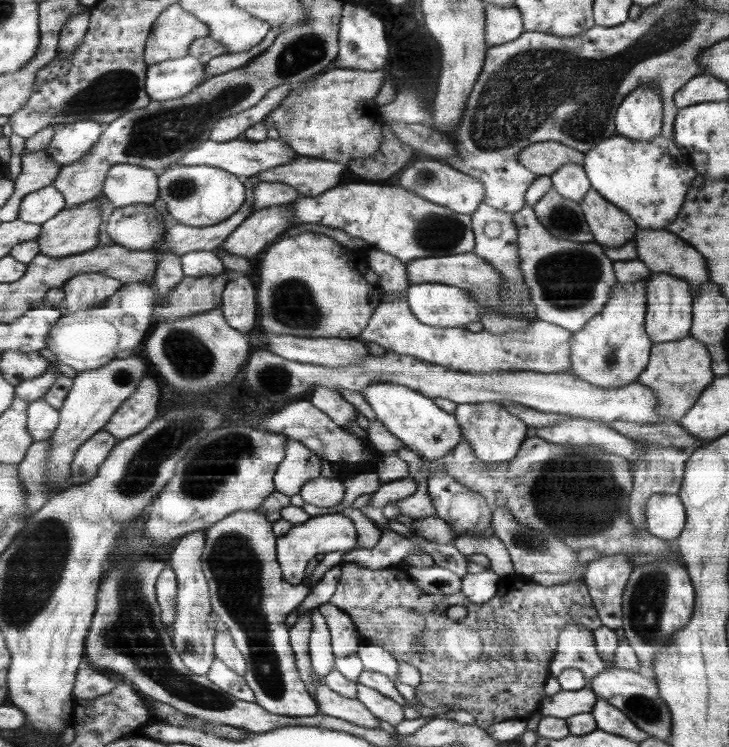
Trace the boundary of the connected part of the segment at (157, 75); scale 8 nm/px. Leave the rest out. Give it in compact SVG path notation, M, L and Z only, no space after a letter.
M188 56L149 67L147 91L153 100L172 100L190 95L207 80L209 61Z

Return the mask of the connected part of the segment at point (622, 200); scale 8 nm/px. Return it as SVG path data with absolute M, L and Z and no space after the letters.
M615 133L586 154L583 168L592 188L628 213L631 220L643 229L667 229L675 223L696 176L689 155L676 148L672 139L662 135L644 142Z

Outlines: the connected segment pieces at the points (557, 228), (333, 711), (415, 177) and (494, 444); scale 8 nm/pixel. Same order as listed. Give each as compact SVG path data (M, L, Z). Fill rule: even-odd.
M548 190L533 208L536 217L553 235L581 243L595 240L579 203L564 198L556 190Z
M312 673L314 681L314 687L316 687L316 701L318 701L319 713L333 716L334 718L341 718L354 724L365 726L366 728L370 727L379 727L379 718L375 717L366 707L364 707L356 698L356 696L340 696L340 694L336 694L336 692L330 691L324 684L324 680L320 675L316 673Z
M440 160L417 161L410 168L403 171L402 176L400 176L400 184L404 184L404 186L401 186L402 188L424 197L433 204L440 204L445 208L454 209L458 213L471 216L486 198L486 189L480 183L480 180L470 177L468 174L462 173Z
M480 402L474 404L458 404L454 410L456 421L463 430L463 440L474 448L475 455L485 464L491 462L507 462L515 458L524 443L524 440L531 433L516 416L510 414L501 403Z

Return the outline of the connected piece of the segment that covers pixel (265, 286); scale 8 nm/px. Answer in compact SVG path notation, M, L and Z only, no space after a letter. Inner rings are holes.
M306 231L292 237L283 237L270 245L261 260L258 300L260 324L268 334L297 336L300 338L358 338L367 327L376 307L384 299L380 280L368 268L371 245L358 240L345 247L324 234Z

